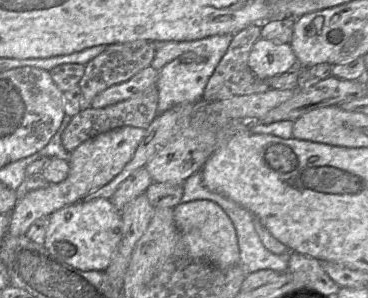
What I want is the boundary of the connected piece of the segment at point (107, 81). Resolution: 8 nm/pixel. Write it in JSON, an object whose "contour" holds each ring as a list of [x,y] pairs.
{"contour":[[[147,40],[108,45],[100,55],[85,65],[84,75],[79,82],[81,89],[81,110],[90,108],[93,99],[105,89],[125,82],[142,69],[151,66],[155,55],[156,49],[154,43]]]}

